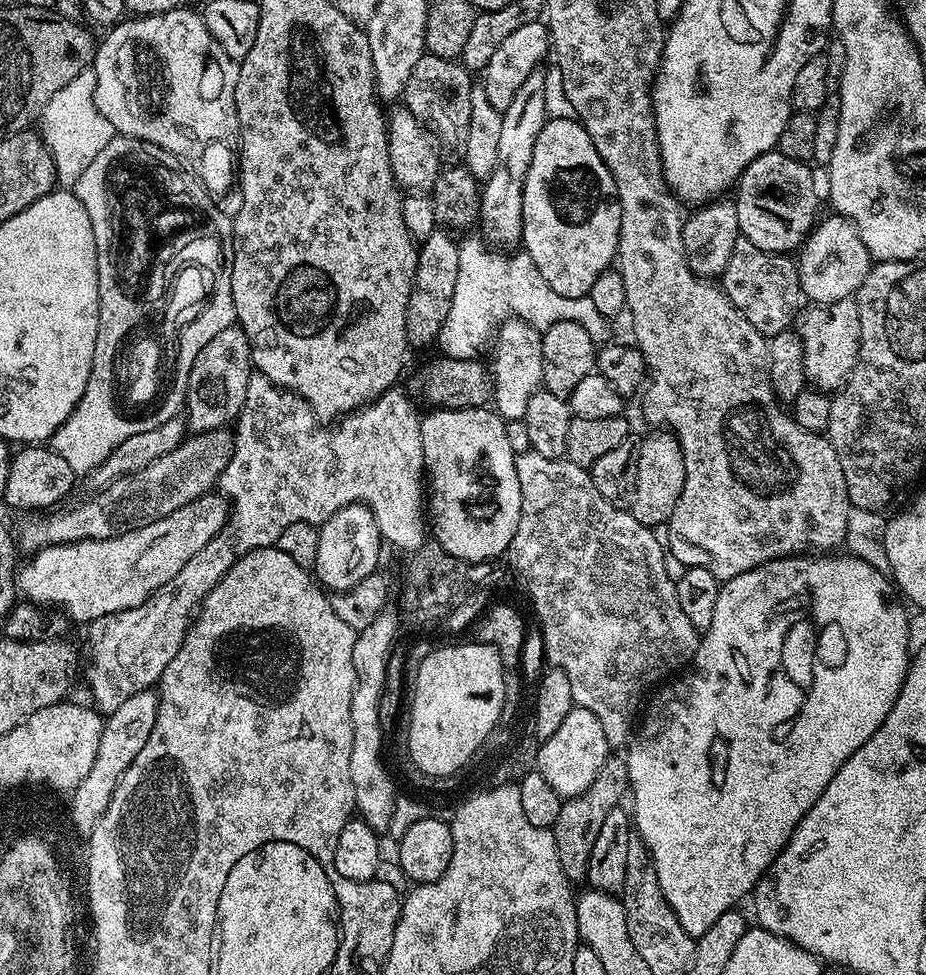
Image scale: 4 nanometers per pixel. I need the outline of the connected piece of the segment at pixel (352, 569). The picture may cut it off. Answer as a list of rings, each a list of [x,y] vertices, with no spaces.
[[[348,504],[338,510],[327,520],[319,525],[320,537],[318,538],[318,558],[314,569],[314,576],[325,589],[333,593],[350,590],[362,578],[366,578],[377,571],[380,560],[382,541],[380,531],[374,522],[374,514],[364,504]]]

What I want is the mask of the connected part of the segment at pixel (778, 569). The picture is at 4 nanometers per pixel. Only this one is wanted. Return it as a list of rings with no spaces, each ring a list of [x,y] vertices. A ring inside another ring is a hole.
[[[840,554],[783,556],[781,560],[759,564],[746,570],[746,574],[738,574],[723,581],[718,603],[714,606],[714,618],[700,636],[700,645],[696,647],[694,667],[691,669],[693,672],[689,676],[676,678],[681,680],[668,682],[673,684],[665,683],[659,689],[661,692],[647,701],[642,719],[626,745],[628,787],[632,800],[630,816],[634,821],[635,835],[648,848],[648,856],[658,874],[658,886],[662,886],[662,894],[670,910],[678,914],[682,930],[686,930],[686,934],[693,938],[704,936],[723,912],[733,911],[743,896],[751,897],[755,893],[756,883],[764,877],[778,853],[787,846],[798,822],[802,822],[818,798],[822,798],[826,786],[830,786],[834,774],[838,774],[854,750],[862,747],[874,734],[874,730],[886,722],[886,714],[890,714],[902,690],[910,663],[909,609],[885,573],[851,554],[836,555]]]

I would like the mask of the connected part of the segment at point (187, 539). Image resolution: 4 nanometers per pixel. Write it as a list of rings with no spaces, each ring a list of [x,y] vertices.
[[[205,494],[199,496],[194,502],[174,510],[166,518],[157,518],[141,528],[130,530],[121,536],[114,538],[102,538],[101,540],[79,540],[73,544],[49,544],[47,548],[40,549],[28,561],[19,565],[15,582],[21,597],[29,600],[29,605],[53,604],[56,608],[64,608],[64,612],[72,620],[84,620],[91,622],[102,618],[106,614],[114,614],[122,610],[130,610],[142,606],[148,597],[153,596],[210,538],[218,534],[218,530],[228,520],[230,511],[229,501],[225,500],[223,495]]]

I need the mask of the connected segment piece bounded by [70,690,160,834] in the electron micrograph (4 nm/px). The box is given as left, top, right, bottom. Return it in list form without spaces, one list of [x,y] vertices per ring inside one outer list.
[[[149,690],[133,694],[131,698],[126,698],[118,710],[107,713],[102,730],[102,739],[98,742],[98,754],[94,757],[94,766],[86,773],[86,778],[78,782],[78,786],[73,790],[70,797],[72,804],[72,824],[81,834],[91,832],[92,828],[102,818],[122,774],[138,758],[142,751],[142,746],[146,746],[150,738],[150,730],[154,730],[156,719],[158,718],[159,695],[155,691]]]

